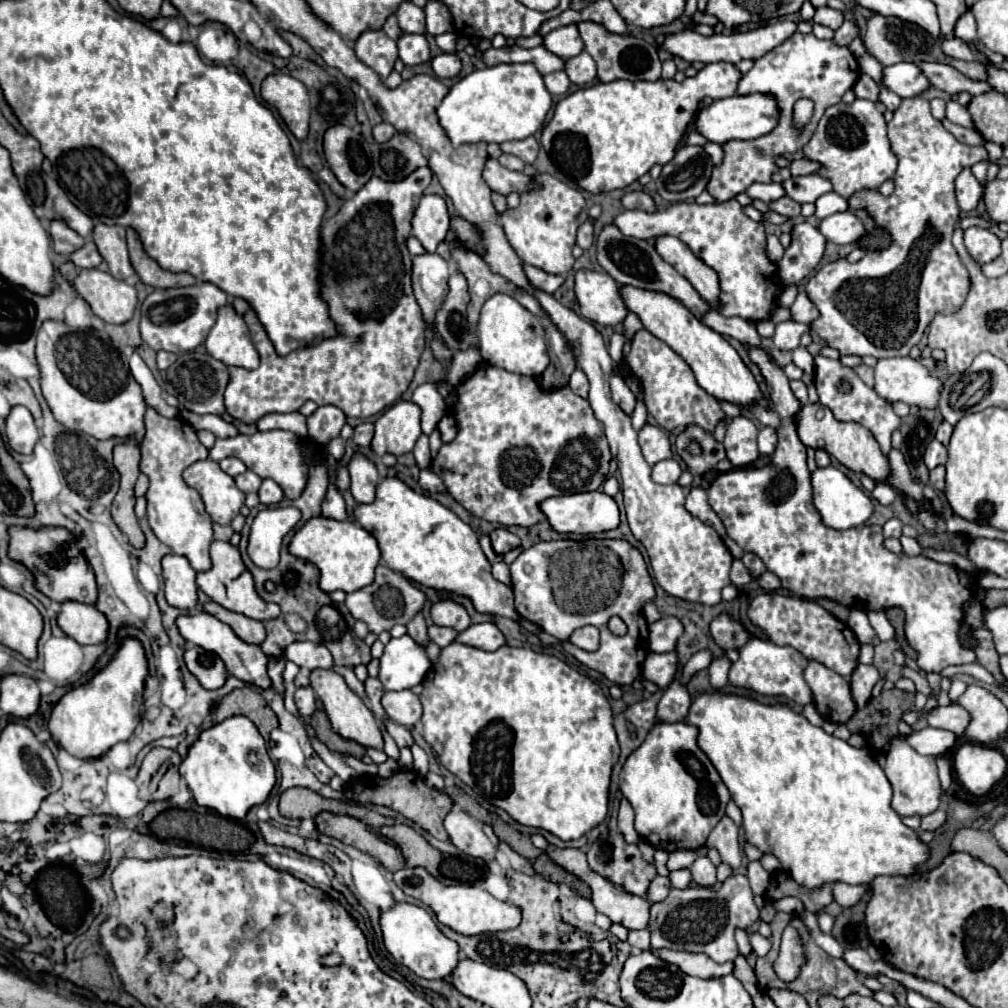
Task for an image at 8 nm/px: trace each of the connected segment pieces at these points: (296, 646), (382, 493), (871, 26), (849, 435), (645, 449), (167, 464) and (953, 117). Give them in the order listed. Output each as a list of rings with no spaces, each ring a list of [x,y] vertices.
[[[296,641],[288,645],[286,659],[294,661],[300,667],[308,667],[308,669],[318,669],[318,667],[330,669],[334,663],[330,651],[324,645],[312,643],[312,641]]]
[[[386,477],[378,483],[372,503],[358,503],[356,521],[370,531],[380,545],[388,569],[404,573],[408,579],[458,595],[468,595],[480,613],[502,615],[518,621],[512,589],[494,581],[490,563],[480,549],[478,537],[468,523],[428,495],[416,493],[398,477]]]
[[[872,13],[872,17],[866,21],[866,33],[864,33],[862,39],[864,39],[864,45],[866,45],[868,53],[874,55],[882,65],[894,65],[894,63],[900,63],[900,61],[910,61],[910,63],[938,61],[938,63],[946,63],[946,65],[958,69],[968,79],[978,79],[978,81],[986,79],[986,69],[978,61],[966,63],[966,61],[952,59],[952,57],[944,55],[938,39],[934,39],[928,31],[918,27],[916,23],[908,23],[908,21],[902,21],[898,17],[884,17],[880,13]]]
[[[822,403],[804,405],[802,411],[796,415],[798,421],[798,435],[806,447],[812,449],[824,449],[830,455],[834,455],[840,463],[844,463],[852,471],[862,471],[870,475],[874,481],[884,481],[890,473],[888,459],[882,455],[876,439],[866,431],[862,425],[856,423],[842,423],[838,421],[828,407]]]
[[[646,423],[638,431],[638,441],[640,441],[642,455],[648,461],[648,465],[656,465],[658,461],[664,461],[664,459],[670,459],[672,457],[670,439],[664,433],[664,429],[660,429],[658,425]]]
[[[152,407],[146,409],[146,435],[142,439],[142,463],[140,471],[150,477],[150,487],[146,491],[148,499],[148,523],[156,537],[172,549],[172,553],[182,555],[190,561],[196,571],[208,571],[212,567],[210,561],[210,543],[212,543],[212,519],[204,509],[202,497],[196,489],[188,487],[182,479],[182,471],[200,461],[208,459],[208,449],[198,441],[196,431],[182,417],[162,417]]]
[[[950,99],[946,103],[946,119],[950,119],[952,123],[964,125],[964,127],[972,127],[972,117],[968,113],[966,107],[962,107],[956,99]]]

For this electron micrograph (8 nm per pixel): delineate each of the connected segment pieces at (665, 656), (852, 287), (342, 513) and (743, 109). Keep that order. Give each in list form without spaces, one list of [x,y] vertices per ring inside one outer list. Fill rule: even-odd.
[[[676,651],[662,653],[662,655],[652,653],[646,657],[642,665],[642,675],[662,689],[666,689],[674,681],[676,673],[678,673],[678,653]]]
[[[920,95],[902,99],[902,105],[894,111],[894,119],[888,123],[888,139],[898,157],[894,193],[890,197],[882,197],[876,191],[860,191],[858,195],[850,197],[848,203],[850,211],[866,207],[878,223],[876,227],[890,231],[892,245],[882,251],[868,251],[858,263],[848,263],[846,259],[826,263],[806,285],[806,295],[820,313],[818,319],[810,323],[810,329],[824,339],[828,347],[838,349],[840,355],[872,355],[876,359],[908,355],[910,349],[920,343],[934,315],[942,311],[956,311],[970,289],[968,271],[952,247],[954,225],[960,217],[954,197],[954,181],[964,167],[988,159],[986,149],[956,141],[954,135],[930,115],[930,103]]]
[[[334,483],[328,487],[326,499],[324,499],[324,503],[322,503],[322,517],[336,519],[336,521],[346,521],[346,519],[348,519],[344,499],[342,499],[342,495],[338,493],[338,489],[336,489]]]
[[[734,93],[732,97],[718,99],[710,107],[702,109],[696,117],[696,129],[708,141],[714,141],[714,143],[722,145],[722,143],[732,141],[732,139],[764,137],[778,125],[778,117],[780,117],[780,109],[778,109],[778,101],[776,101],[774,95],[762,95],[762,93],[738,95],[738,93]]]

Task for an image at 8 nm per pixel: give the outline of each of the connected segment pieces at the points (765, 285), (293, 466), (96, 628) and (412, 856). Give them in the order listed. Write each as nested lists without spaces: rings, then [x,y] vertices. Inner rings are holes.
[[[728,199],[714,205],[698,203],[678,203],[666,211],[646,213],[640,209],[622,211],[614,219],[616,227],[636,239],[654,239],[660,235],[672,235],[684,241],[706,265],[714,267],[720,277],[722,287],[722,315],[724,317],[742,317],[746,321],[768,319],[770,311],[776,305],[776,297],[782,291],[776,265],[766,257],[766,235],[762,223],[752,221],[742,213],[742,207],[736,199]]]
[[[274,429],[274,431],[256,431],[254,435],[236,435],[228,439],[216,439],[214,447],[210,449],[210,459],[222,461],[224,457],[238,457],[244,461],[244,465],[254,471],[260,477],[270,477],[274,479],[284,495],[288,499],[298,499],[306,487],[306,465],[302,461],[302,451],[306,451],[308,445],[304,445],[292,431],[284,429]]]
[[[62,603],[58,625],[68,637],[82,645],[98,645],[108,639],[108,619],[94,605]]]
[[[392,825],[392,827],[382,827],[380,833],[388,839],[392,839],[404,853],[406,857],[406,867],[424,867],[428,869],[436,879],[444,879],[438,871],[442,863],[442,853],[434,849],[416,829],[408,825]]]

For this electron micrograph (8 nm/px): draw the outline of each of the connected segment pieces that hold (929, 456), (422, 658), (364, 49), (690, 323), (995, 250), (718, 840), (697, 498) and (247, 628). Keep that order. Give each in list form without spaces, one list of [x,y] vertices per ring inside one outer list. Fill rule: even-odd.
[[[934,439],[934,441],[930,443],[930,447],[926,449],[926,453],[924,453],[924,463],[926,463],[926,467],[928,467],[928,469],[934,469],[936,465],[946,463],[946,459],[948,459],[946,447]]]
[[[410,635],[400,639],[390,639],[380,657],[380,675],[386,691],[412,689],[422,683],[426,671],[432,667],[432,661],[426,653],[426,647],[414,641]]]
[[[384,31],[362,33],[354,45],[354,51],[364,65],[372,67],[380,75],[380,79],[386,79],[392,73],[398,59],[396,41],[392,41]]]
[[[620,285],[620,295],[626,307],[640,317],[644,329],[648,329],[652,335],[656,335],[664,343],[668,343],[690,365],[690,369],[698,379],[698,385],[706,393],[710,393],[718,401],[730,401],[736,405],[746,405],[752,401],[766,403],[762,399],[762,393],[758,389],[754,375],[744,365],[738,351],[720,333],[712,331],[702,321],[698,321],[696,315],[688,311],[678,299],[660,291],[638,289],[632,285]]]
[[[970,227],[964,231],[964,243],[968,253],[972,255],[972,259],[976,259],[978,263],[990,263],[994,259],[1000,257],[1002,249],[1000,249],[1000,239],[982,227]]]
[[[724,815],[720,823],[712,829],[706,845],[716,847],[722,861],[728,863],[732,869],[740,867],[742,853],[740,853],[740,841],[738,841],[738,827],[728,815]]]
[[[690,487],[688,489],[688,493],[686,493],[686,509],[694,517],[698,517],[700,521],[704,521],[706,525],[714,527],[720,537],[726,535],[726,529],[724,529],[722,521],[718,519],[718,515],[712,511],[712,507],[708,503],[708,497],[706,497],[706,491],[702,487]]]
[[[208,601],[204,605],[204,611],[208,611],[210,615],[214,615],[216,619],[220,619],[222,623],[230,625],[234,629],[234,633],[244,639],[246,643],[262,643],[266,639],[266,627],[262,621],[256,621],[256,619],[250,619],[246,615],[240,615],[240,613],[234,613],[234,611],[228,611],[224,609],[222,605],[214,603],[214,601]]]

